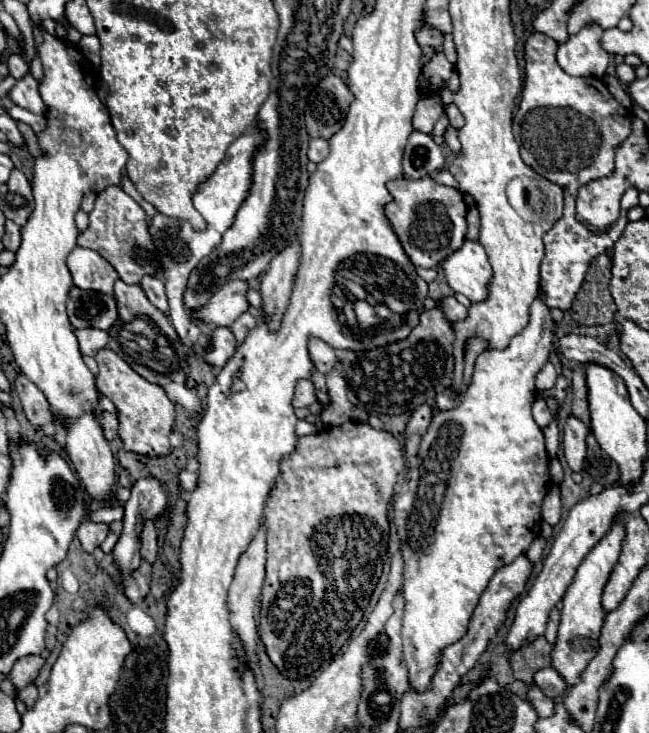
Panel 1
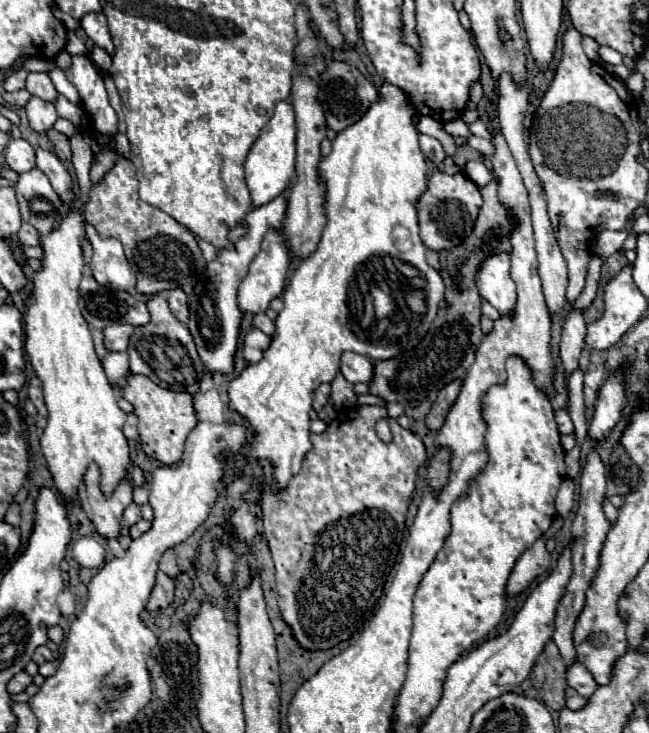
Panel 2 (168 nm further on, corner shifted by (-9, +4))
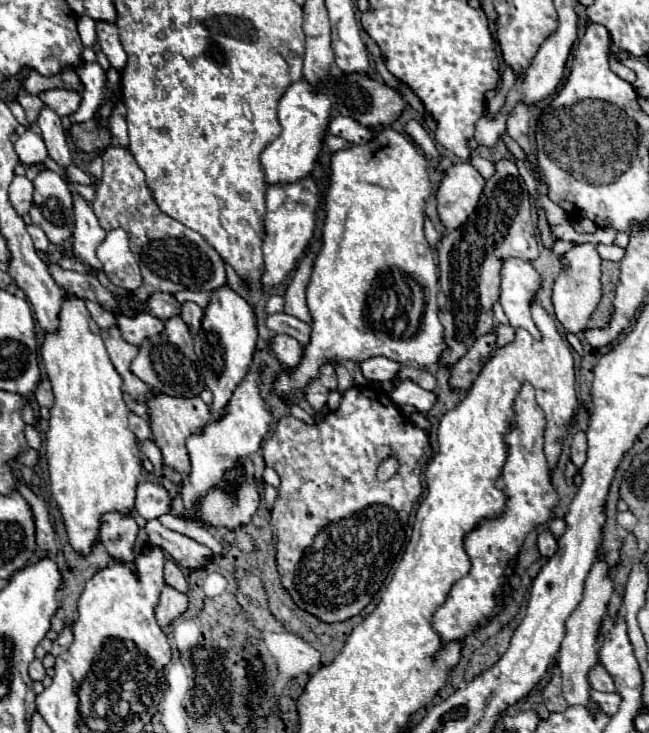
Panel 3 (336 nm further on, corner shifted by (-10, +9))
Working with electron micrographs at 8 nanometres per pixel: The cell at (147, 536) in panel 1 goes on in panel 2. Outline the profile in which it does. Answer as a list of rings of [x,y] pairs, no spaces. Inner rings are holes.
[[[167,549],[167,551],[163,553],[163,557],[161,557],[161,561],[159,561],[159,569],[165,571],[171,579],[175,579],[175,575],[179,573],[179,569],[177,569],[177,563],[175,563],[175,553],[173,553],[173,549]]]

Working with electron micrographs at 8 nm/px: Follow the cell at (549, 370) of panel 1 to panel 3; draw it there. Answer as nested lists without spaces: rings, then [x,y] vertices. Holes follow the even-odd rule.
[[[594,244],[574,246],[564,254],[564,258],[568,260],[568,264],[562,266],[562,270],[554,282],[552,302],[554,302],[556,318],[566,328],[566,332],[578,334],[578,332],[586,330],[586,322],[588,322],[590,314],[596,310],[600,296],[602,296],[602,286],[600,286],[600,262],[602,262],[602,258],[598,256]]]

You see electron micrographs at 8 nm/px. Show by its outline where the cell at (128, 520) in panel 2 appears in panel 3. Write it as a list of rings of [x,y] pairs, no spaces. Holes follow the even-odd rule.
[[[140,482],[136,492],[136,512],[146,520],[170,514],[170,494],[160,482]]]

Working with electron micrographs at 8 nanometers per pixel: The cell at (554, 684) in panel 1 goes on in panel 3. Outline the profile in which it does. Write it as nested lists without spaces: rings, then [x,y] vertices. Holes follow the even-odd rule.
[[[600,664],[594,666],[594,670],[590,672],[590,684],[592,684],[592,688],[598,690],[598,692],[614,692],[614,690],[616,690],[612,676],[610,676],[610,674],[606,672],[606,668],[600,666]]]

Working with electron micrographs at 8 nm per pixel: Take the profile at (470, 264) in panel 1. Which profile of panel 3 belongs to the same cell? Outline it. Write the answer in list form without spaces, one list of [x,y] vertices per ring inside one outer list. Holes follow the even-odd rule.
[[[510,258],[502,268],[502,294],[500,304],[510,320],[512,328],[524,328],[534,338],[540,338],[540,332],[530,316],[530,306],[540,290],[540,274],[530,262]]]

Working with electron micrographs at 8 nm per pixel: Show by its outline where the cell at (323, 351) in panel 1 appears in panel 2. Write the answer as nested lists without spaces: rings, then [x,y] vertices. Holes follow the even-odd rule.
[[[347,351],[341,355],[341,373],[349,383],[367,383],[373,375],[373,363],[369,357]]]

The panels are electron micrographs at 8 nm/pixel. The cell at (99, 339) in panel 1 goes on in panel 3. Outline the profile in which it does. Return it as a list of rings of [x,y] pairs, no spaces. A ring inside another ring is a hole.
[[[138,314],[136,318],[118,316],[118,328],[126,342],[130,344],[142,344],[146,338],[156,336],[164,330],[164,320],[152,316],[152,314]]]

